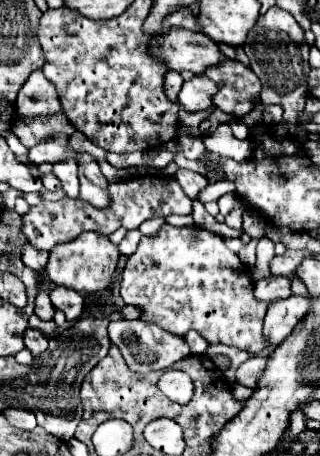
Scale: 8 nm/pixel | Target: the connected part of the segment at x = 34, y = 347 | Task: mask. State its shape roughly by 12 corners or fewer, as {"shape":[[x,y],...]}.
{"shape":[[38,329],[24,331],[24,345],[34,359],[46,351],[48,337]]}

